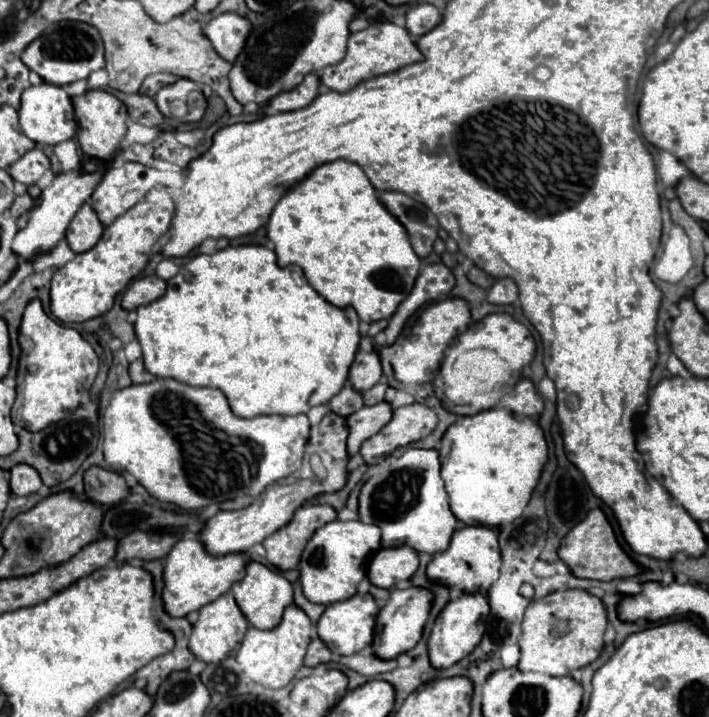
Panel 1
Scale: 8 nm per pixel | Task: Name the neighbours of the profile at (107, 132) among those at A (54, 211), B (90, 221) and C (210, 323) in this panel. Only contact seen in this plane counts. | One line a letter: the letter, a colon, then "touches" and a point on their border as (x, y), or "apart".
A: touches (97, 158)
B: apart
C: apart

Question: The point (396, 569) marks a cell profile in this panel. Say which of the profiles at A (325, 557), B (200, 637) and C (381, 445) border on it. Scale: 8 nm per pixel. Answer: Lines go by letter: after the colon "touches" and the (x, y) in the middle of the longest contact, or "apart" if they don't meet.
A: touches (369, 561)
B: apart
C: apart

